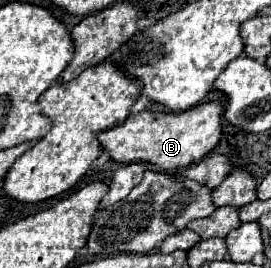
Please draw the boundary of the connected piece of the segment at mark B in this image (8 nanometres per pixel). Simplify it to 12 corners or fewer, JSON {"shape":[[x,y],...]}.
{"shape":[[221,101],[145,109],[99,133],[119,163],[199,163],[221,141]]}

